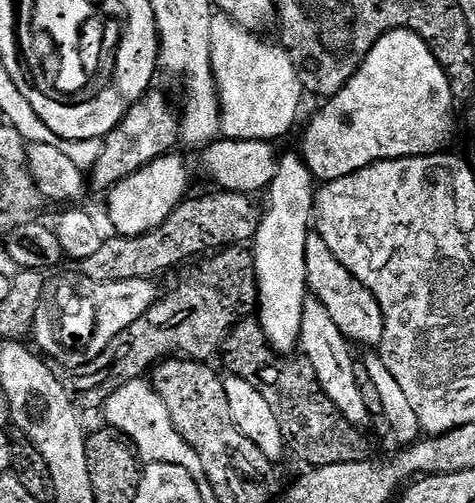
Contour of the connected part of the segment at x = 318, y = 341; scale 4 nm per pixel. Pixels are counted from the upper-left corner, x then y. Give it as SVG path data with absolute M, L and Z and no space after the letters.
M315 299L306 300L299 342L300 356L306 357L311 367L315 367L319 387L327 391L327 399L331 399L331 403L335 403L335 407L343 411L343 415L352 425L365 427L365 424L370 424L371 418L367 411L367 403L363 403L363 395L355 383L355 367L358 362L353 358L352 351L354 352L351 342L345 338L343 331L339 331L335 319L331 319L328 314L327 307L323 307L323 303Z

